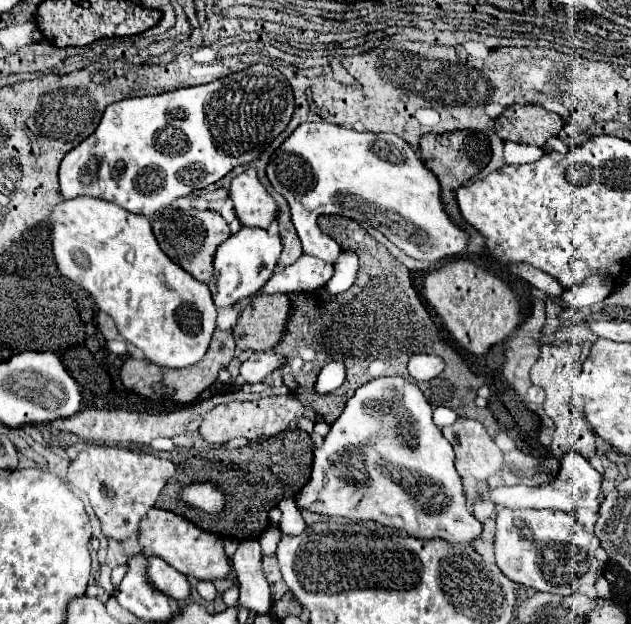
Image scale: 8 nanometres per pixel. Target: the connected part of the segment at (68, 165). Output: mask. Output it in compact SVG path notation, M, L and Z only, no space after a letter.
M254 64L216 82L114 102L104 112L98 128L62 160L60 194L64 200L76 196L102 198L132 214L152 218L160 208L172 204L176 198L206 188L224 178L232 168L256 160L250 158L250 154L256 154L256 144L270 144L278 132L284 132L292 112L294 94L288 80L282 72L266 64Z

